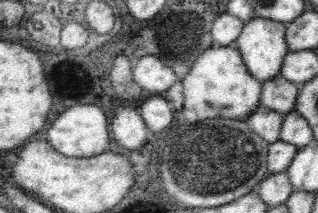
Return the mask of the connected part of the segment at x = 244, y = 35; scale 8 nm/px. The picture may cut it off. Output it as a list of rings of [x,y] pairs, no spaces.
[[[255,17],[244,22],[233,43],[248,73],[260,83],[280,72],[283,58],[288,54],[284,40],[285,27],[281,22]]]

